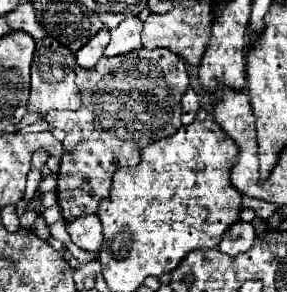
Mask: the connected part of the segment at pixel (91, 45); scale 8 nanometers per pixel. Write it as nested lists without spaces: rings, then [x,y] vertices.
[[[101,28],[75,56],[77,56],[77,64],[81,64],[83,68],[93,68],[99,58],[103,56],[105,46],[109,44],[109,28]]]

